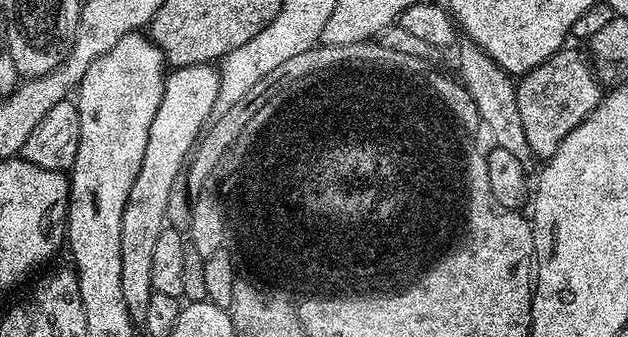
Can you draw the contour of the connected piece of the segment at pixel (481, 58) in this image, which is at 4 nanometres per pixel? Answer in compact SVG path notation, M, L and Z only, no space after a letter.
M470 43L460 44L458 80L467 88L473 103L479 112L482 128L492 137L494 148L504 149L516 157L523 168L531 171L536 168L537 158L529 147L529 139L525 139L525 127L521 124L521 114L517 111L516 82L512 74L503 70L484 49L478 49Z

